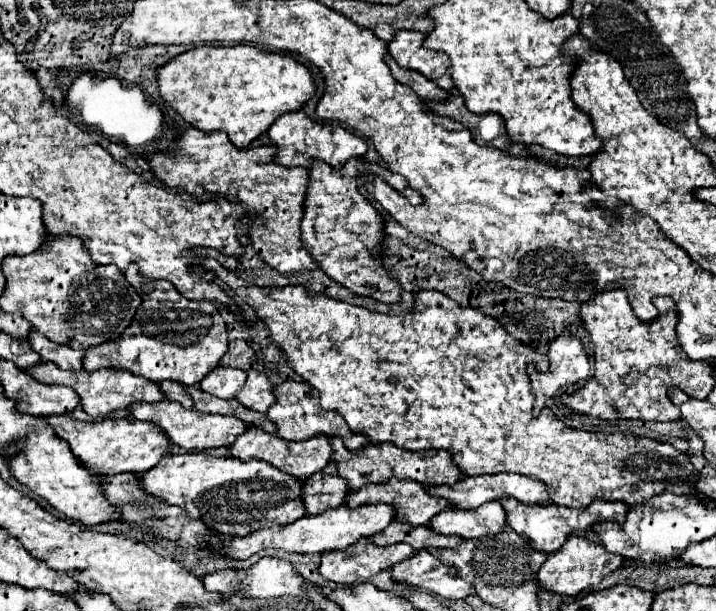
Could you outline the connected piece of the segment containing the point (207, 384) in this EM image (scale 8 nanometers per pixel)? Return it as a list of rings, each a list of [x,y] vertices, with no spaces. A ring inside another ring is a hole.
[[[216,367],[214,371],[210,371],[210,375],[206,375],[206,379],[202,379],[200,389],[214,397],[230,401],[236,397],[236,393],[242,389],[244,383],[246,383],[244,371],[230,367]]]

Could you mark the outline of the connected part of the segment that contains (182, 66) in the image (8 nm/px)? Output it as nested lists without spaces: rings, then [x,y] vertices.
[[[202,45],[190,51],[184,51],[172,57],[168,63],[156,69],[158,89],[162,99],[182,115],[186,123],[198,127],[200,131],[216,131],[222,129],[228,133],[230,141],[244,149],[254,141],[260,133],[268,131],[268,127],[284,113],[300,109],[314,95],[314,81],[310,71],[298,63],[290,55],[262,51],[252,45],[232,45],[232,47],[214,47]]]

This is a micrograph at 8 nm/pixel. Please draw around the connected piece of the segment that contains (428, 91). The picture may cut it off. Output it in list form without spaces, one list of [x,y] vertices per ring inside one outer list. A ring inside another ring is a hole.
[[[386,55],[386,63],[388,63],[394,79],[400,81],[400,83],[410,85],[420,99],[424,99],[424,101],[446,101],[446,99],[450,97],[450,91],[440,89],[434,81],[426,79],[426,77],[424,77],[422,73],[418,73],[418,71],[402,69],[390,55]]]

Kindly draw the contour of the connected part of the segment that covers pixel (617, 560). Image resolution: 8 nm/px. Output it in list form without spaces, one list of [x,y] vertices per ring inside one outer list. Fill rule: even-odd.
[[[570,535],[564,547],[558,553],[550,553],[544,565],[538,571],[538,583],[542,589],[560,593],[560,595],[576,595],[582,589],[600,583],[608,573],[612,573],[616,567],[622,565],[620,555],[610,555],[600,543],[594,543],[590,539]]]

